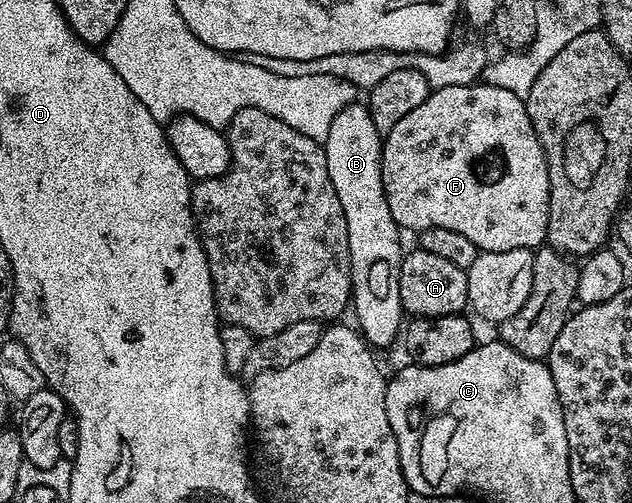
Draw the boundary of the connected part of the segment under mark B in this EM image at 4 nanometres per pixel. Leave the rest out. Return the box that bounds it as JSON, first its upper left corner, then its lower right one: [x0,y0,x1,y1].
[324,104,403,347]

